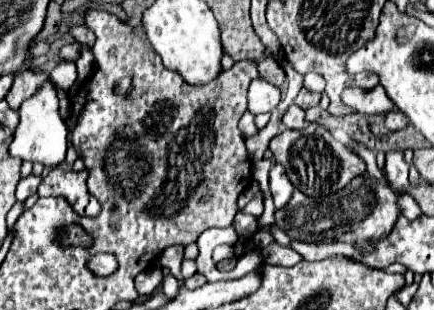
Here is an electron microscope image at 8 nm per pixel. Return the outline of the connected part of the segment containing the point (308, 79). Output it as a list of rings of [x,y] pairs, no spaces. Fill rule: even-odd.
[[[309,72],[309,74],[305,76],[305,84],[303,84],[303,86],[309,88],[311,92],[323,92],[323,88],[325,88],[325,78],[323,78],[321,74]]]

